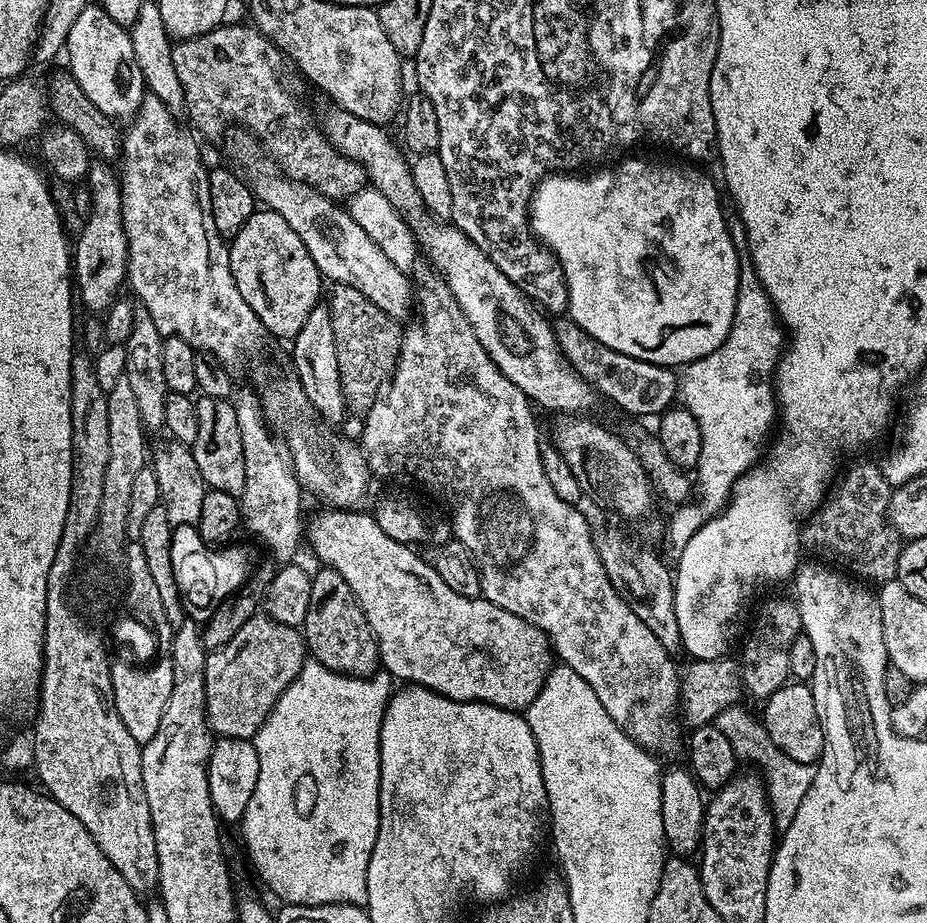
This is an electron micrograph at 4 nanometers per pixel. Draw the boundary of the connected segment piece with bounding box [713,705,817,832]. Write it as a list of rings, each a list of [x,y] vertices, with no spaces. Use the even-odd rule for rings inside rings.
[[[739,705],[727,707],[726,710],[720,711],[715,716],[713,724],[729,739],[730,746],[738,758],[746,758],[758,768],[756,770],[759,772],[761,780],[764,781],[768,804],[771,806],[772,817],[775,818],[775,826],[777,831],[783,832],[789,828],[798,812],[798,807],[802,806],[802,800],[806,796],[807,790],[810,790],[810,786],[813,785],[814,777],[817,774],[816,764],[797,762],[794,758],[783,754],[782,750],[770,741],[770,736],[766,734],[763,723],[743,708]]]

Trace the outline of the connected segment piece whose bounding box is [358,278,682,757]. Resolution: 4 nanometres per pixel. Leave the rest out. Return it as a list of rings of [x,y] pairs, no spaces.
[[[435,278],[435,280],[422,281],[420,286],[418,284],[415,289],[414,300],[418,305],[418,312],[420,308],[420,324],[412,324],[409,328],[403,329],[400,337],[400,356],[396,360],[396,368],[376,401],[363,417],[363,420],[365,419],[364,429],[360,432],[358,447],[364,453],[369,473],[373,477],[381,476],[384,480],[409,480],[410,483],[417,484],[418,487],[425,488],[428,492],[433,492],[448,507],[448,512],[452,515],[451,535],[459,540],[462,546],[466,546],[473,562],[480,569],[480,596],[494,602],[494,606],[502,606],[502,610],[510,610],[510,614],[518,614],[518,618],[526,618],[526,622],[530,622],[530,626],[538,626],[538,630],[542,630],[548,637],[555,659],[563,667],[574,670],[574,674],[578,674],[578,678],[586,678],[590,690],[594,690],[594,694],[598,694],[598,702],[602,702],[606,714],[610,714],[610,718],[614,718],[614,722],[618,722],[618,726],[628,736],[629,741],[637,740],[641,744],[639,746],[641,749],[659,754],[661,757],[663,757],[662,755],[668,756],[671,752],[678,751],[679,748],[681,751],[682,736],[680,740],[680,732],[676,729],[680,702],[678,664],[672,661],[675,660],[673,653],[664,649],[662,642],[658,642],[658,638],[654,638],[654,633],[648,629],[646,622],[642,622],[642,618],[638,618],[638,614],[634,614],[634,610],[630,610],[630,606],[614,590],[600,561],[594,531],[592,532],[591,526],[588,525],[587,518],[579,512],[581,509],[575,504],[562,502],[562,498],[558,498],[558,494],[554,494],[550,481],[546,479],[546,474],[542,470],[542,458],[540,457],[542,441],[540,441],[540,432],[536,429],[536,416],[532,413],[534,411],[532,401],[526,394],[522,394],[522,390],[518,390],[518,386],[514,386],[514,382],[510,382],[510,378],[506,378],[506,374],[502,374],[502,370],[498,370],[498,366],[490,358],[490,354],[483,349],[482,343],[478,342],[478,338],[475,337],[474,330],[471,329],[466,315],[463,314],[458,302],[447,288],[445,280]]]

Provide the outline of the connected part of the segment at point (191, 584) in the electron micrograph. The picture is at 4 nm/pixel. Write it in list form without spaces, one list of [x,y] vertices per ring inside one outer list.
[[[180,523],[173,527],[170,562],[174,580],[177,583],[180,601],[183,602],[185,617],[196,623],[207,623],[218,606],[231,599],[244,586],[242,584],[249,578],[256,564],[256,551],[242,544],[230,545],[213,550],[205,544],[195,524]]]

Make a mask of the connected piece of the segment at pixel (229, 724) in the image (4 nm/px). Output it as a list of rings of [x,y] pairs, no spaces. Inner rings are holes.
[[[257,614],[251,616],[226,642],[224,648],[218,648],[207,653],[205,686],[206,686],[206,708],[205,714],[208,717],[208,725],[217,737],[238,738],[239,740],[252,740],[256,731],[266,722],[270,710],[278,702],[278,698],[298,678],[302,666],[306,663],[306,645],[299,627],[291,628],[276,622],[268,615]]]

